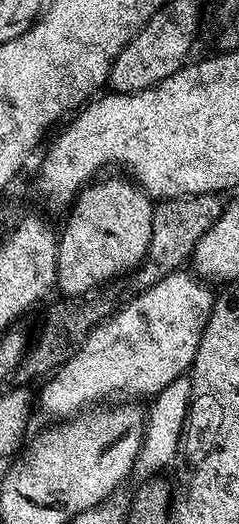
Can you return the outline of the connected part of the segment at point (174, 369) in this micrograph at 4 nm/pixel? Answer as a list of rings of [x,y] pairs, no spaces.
[[[179,270],[172,274],[168,274],[168,278],[156,282],[156,286],[152,286],[148,290],[131,295],[129,299],[118,308],[117,312],[110,316],[109,319],[104,320],[100,325],[91,329],[86,338],[70,353],[70,356],[63,362],[62,366],[45,381],[47,384],[43,386],[42,393],[40,393],[39,396],[37,393],[36,396],[37,407],[39,404],[39,406],[42,407],[43,414],[46,416],[58,416],[54,418],[69,418],[93,409],[95,406],[101,405],[103,402],[138,402],[141,401],[141,396],[147,396],[147,398],[157,396],[160,390],[164,390],[164,386],[168,386],[172,383],[177,376],[183,375],[183,373],[185,373],[194,363],[194,355],[200,346],[202,331],[206,329],[206,323],[214,309],[215,293],[213,291],[210,292],[210,288],[211,285],[195,275],[193,271]]]

